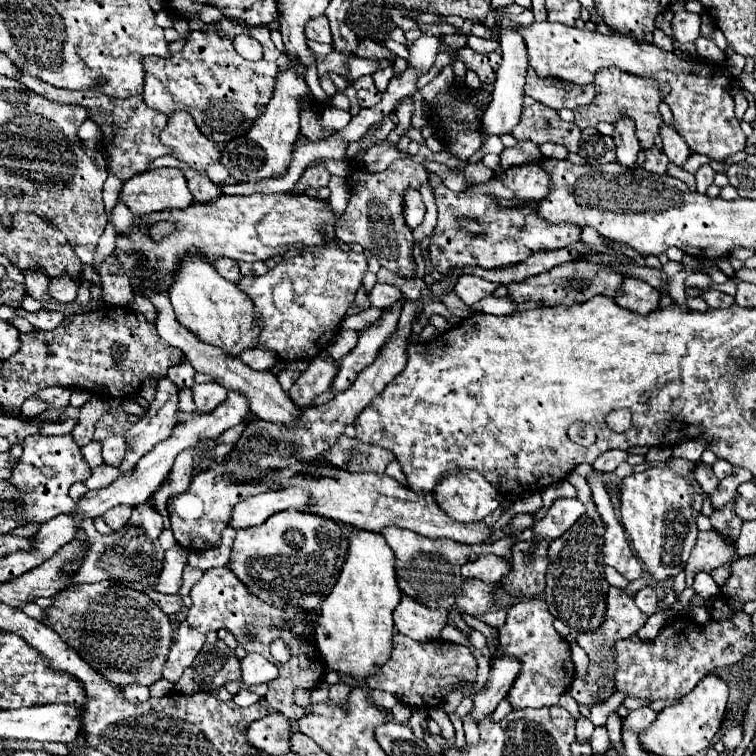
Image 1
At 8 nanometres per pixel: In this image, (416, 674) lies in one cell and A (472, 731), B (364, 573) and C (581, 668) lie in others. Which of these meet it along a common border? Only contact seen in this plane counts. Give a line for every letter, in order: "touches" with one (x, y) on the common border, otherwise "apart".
A: apart
B: touches (386, 661)
C: apart

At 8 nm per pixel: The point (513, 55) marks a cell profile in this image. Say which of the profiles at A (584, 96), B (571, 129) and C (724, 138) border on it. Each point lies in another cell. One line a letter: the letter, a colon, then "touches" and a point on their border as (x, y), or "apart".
A: touches (525, 80)
B: touches (521, 114)
C: touches (525, 45)

